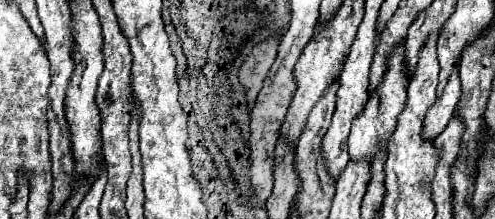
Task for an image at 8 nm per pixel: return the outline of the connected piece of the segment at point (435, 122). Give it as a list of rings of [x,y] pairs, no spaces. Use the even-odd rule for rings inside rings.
[[[455,68],[443,90],[443,96],[437,98],[437,102],[429,108],[429,112],[425,116],[425,128],[423,128],[425,138],[435,140],[445,130],[445,126],[447,126],[449,118],[453,116],[453,110],[459,102],[459,96],[461,96],[461,82],[459,82],[459,74]]]

